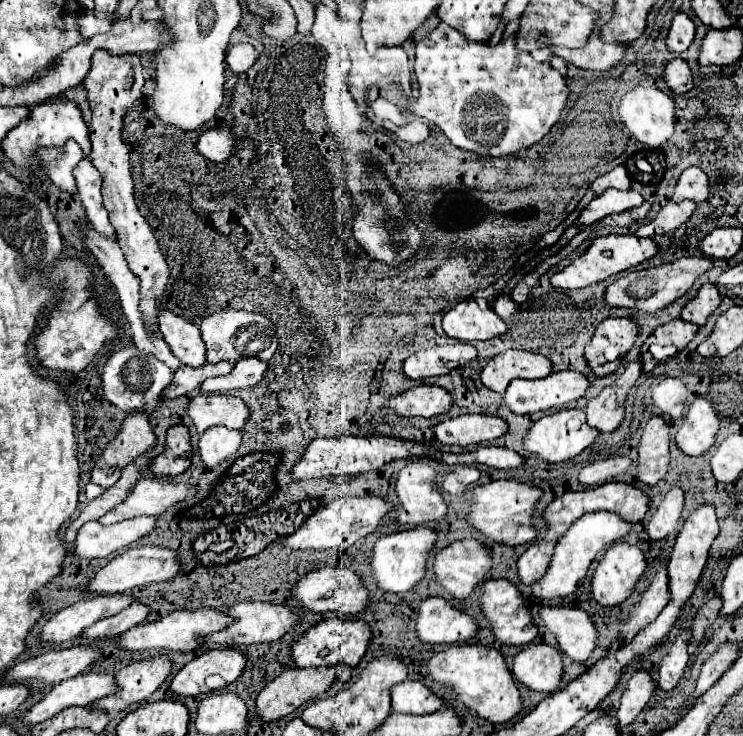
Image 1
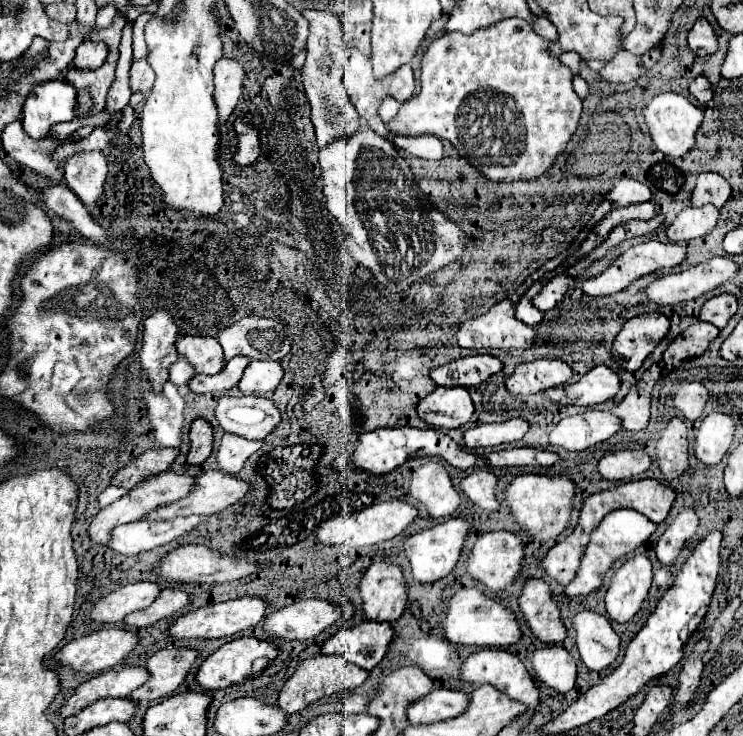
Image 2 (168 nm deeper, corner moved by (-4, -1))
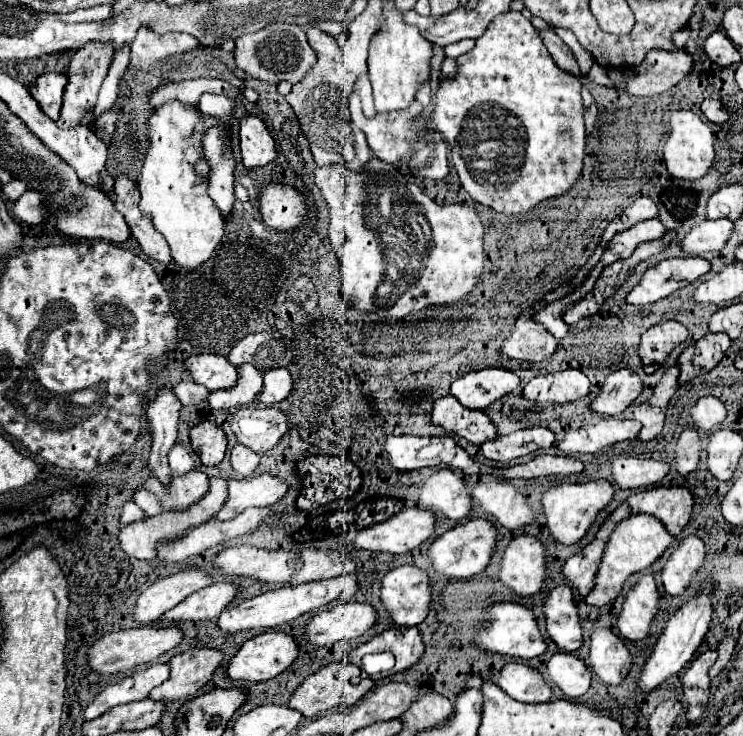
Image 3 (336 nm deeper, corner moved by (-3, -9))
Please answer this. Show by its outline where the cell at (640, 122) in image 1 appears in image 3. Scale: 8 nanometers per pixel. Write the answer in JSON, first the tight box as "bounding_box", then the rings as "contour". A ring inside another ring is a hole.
{"bounding_box":[664,110,714,180],"contour":[[[674,110],[668,122],[668,134],[664,144],[664,162],[672,176],[696,180],[704,176],[714,158],[714,140],[710,126],[692,110]]]}

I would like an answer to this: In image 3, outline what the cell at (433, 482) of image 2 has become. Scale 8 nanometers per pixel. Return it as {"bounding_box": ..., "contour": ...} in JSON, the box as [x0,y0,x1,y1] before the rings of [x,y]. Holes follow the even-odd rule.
{"bounding_box":[420,468,470,522],"contour":[[[450,468],[434,472],[420,490],[420,504],[434,512],[442,512],[452,522],[458,522],[470,512],[470,494]]]}

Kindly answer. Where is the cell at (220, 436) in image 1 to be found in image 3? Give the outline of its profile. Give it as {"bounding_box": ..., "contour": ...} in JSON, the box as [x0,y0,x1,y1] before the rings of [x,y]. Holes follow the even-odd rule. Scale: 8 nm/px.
{"bounding_box":[230,444,260,476],"contour":[[[236,444],[230,452],[230,464],[240,476],[250,476],[254,472],[254,468],[258,466],[258,462],[260,462],[260,454],[252,452],[250,448],[246,448],[242,444]]]}

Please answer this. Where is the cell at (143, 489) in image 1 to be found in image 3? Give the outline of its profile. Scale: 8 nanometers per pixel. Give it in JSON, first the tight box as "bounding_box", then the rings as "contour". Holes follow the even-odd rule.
{"bounding_box":[210,474,288,520],"contour":[[[270,474],[254,476],[254,478],[238,478],[228,480],[228,498],[218,514],[210,520],[230,520],[242,514],[248,508],[262,508],[276,504],[284,494],[288,486]]]}

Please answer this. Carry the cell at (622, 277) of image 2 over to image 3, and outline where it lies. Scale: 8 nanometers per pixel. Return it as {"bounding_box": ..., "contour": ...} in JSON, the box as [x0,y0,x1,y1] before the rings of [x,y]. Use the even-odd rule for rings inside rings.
{"bounding_box":[628,256,710,304],"contour":[[[700,256],[686,258],[666,258],[656,266],[650,266],[642,280],[628,292],[628,304],[650,304],[656,302],[674,290],[694,282],[710,270],[710,262]]]}

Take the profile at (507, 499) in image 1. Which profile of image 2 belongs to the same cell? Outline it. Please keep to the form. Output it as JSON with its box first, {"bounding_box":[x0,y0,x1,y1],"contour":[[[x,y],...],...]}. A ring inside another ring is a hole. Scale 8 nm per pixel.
{"bounding_box":[507,474,577,540],"contour":[[[529,474],[529,476],[517,476],[509,488],[507,488],[507,504],[517,518],[517,522],[525,528],[525,532],[539,540],[555,540],[571,520],[573,512],[573,500],[577,494],[577,486],[573,480],[565,476],[541,476],[541,474]]]}

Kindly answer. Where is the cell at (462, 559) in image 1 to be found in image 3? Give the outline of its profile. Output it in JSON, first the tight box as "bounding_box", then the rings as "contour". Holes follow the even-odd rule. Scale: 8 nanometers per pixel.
{"bounding_box":[498,536,544,596],"contour":[[[516,536],[504,548],[498,566],[500,584],[518,596],[532,596],[542,588],[544,578],[544,544],[532,536]]]}

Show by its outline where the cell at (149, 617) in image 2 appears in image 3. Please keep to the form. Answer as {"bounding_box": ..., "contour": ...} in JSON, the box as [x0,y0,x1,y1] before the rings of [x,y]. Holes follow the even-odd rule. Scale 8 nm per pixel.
{"bounding_box":[158,582,238,624],"contour":[[[218,582],[202,590],[196,590],[178,606],[174,606],[174,610],[168,610],[158,620],[158,624],[178,624],[186,620],[214,620],[232,602],[236,592],[238,586],[228,582]]]}

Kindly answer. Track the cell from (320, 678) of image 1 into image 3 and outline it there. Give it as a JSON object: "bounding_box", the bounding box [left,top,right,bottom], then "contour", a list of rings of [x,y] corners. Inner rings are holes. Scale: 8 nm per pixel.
{"bounding_box":[288,662,374,718],"contour":[[[334,662],[334,664],[328,664],[328,666],[320,668],[318,672],[310,674],[298,686],[298,690],[292,694],[292,698],[288,702],[288,708],[298,710],[306,718],[312,718],[316,714],[334,710],[338,706],[352,706],[352,704],[356,704],[364,694],[368,694],[372,690],[372,686],[374,686],[374,682],[370,678],[366,678],[358,666],[354,666],[350,662]]]}

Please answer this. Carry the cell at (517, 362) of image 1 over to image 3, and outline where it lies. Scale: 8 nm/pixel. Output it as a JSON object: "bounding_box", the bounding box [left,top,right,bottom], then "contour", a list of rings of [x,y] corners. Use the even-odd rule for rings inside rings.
{"bounding_box":[522,370,590,402],"contour":[[[562,370],[532,378],[522,396],[534,402],[572,402],[586,396],[590,380],[580,370]]]}

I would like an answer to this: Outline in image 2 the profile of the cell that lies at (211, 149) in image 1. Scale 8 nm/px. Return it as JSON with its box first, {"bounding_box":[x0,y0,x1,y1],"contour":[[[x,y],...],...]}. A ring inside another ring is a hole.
{"bounding_box":[235,118,261,166],"contour":[[[241,118],[235,120],[235,132],[237,132],[237,154],[235,154],[235,162],[241,164],[241,166],[249,166],[261,154],[259,132],[251,124],[247,124],[245,120],[241,120]]]}

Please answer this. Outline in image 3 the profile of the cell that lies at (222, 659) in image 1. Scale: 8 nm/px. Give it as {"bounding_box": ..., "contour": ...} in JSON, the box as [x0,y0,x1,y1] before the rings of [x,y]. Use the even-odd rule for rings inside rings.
{"bounding_box":[226,632,298,682],"contour":[[[264,632],[246,640],[226,668],[226,678],[244,682],[266,682],[286,670],[298,656],[292,636]]]}

